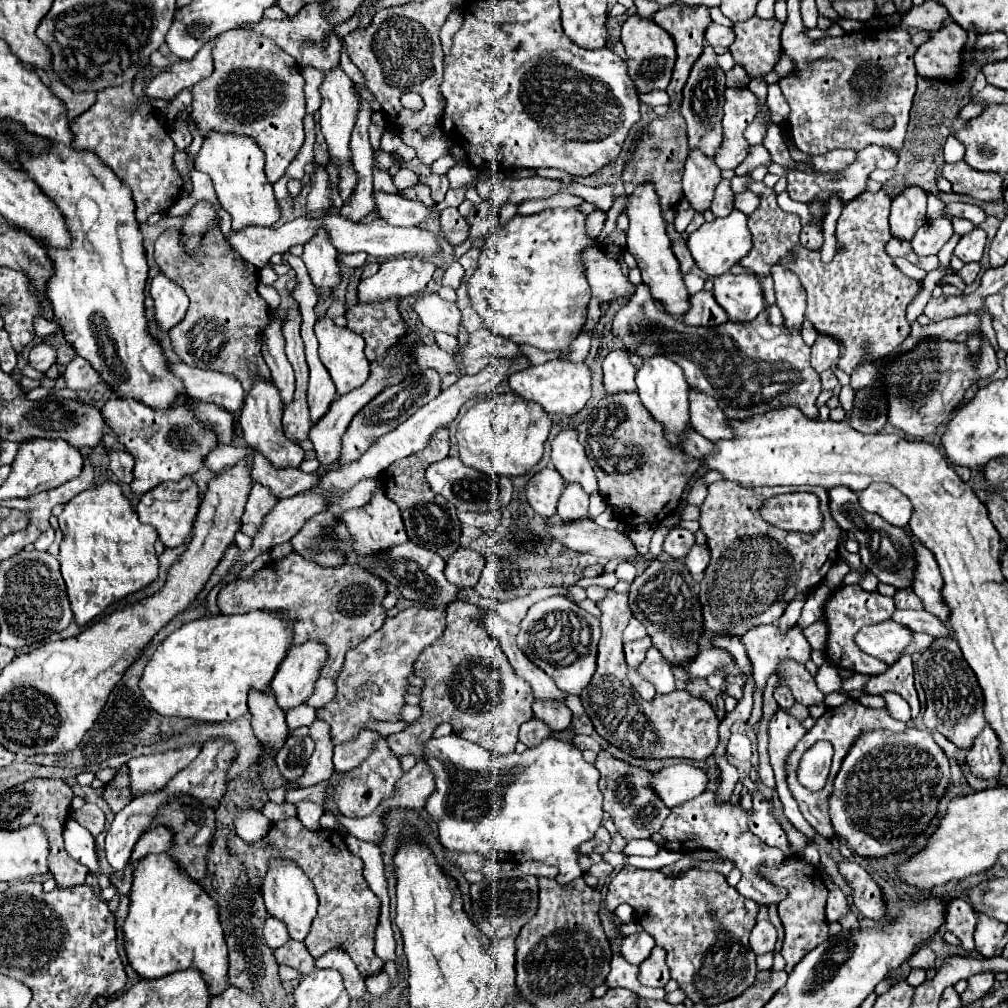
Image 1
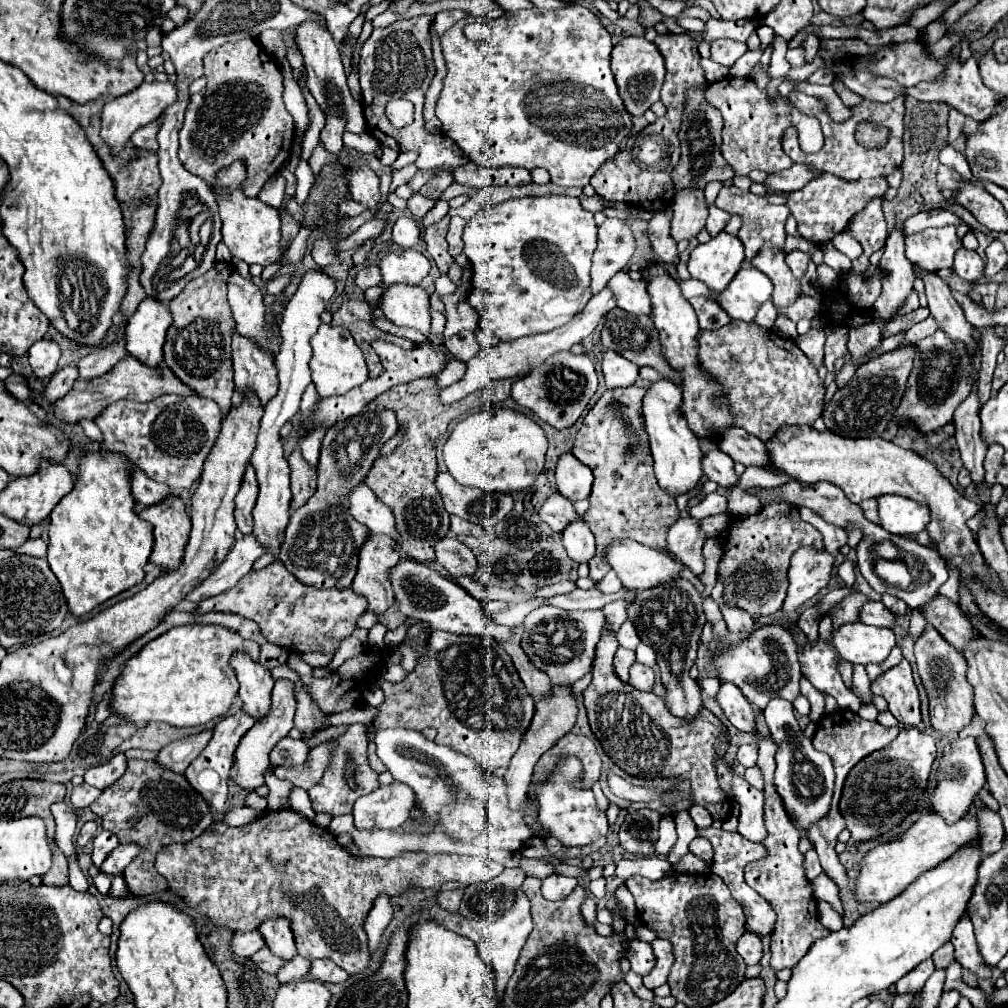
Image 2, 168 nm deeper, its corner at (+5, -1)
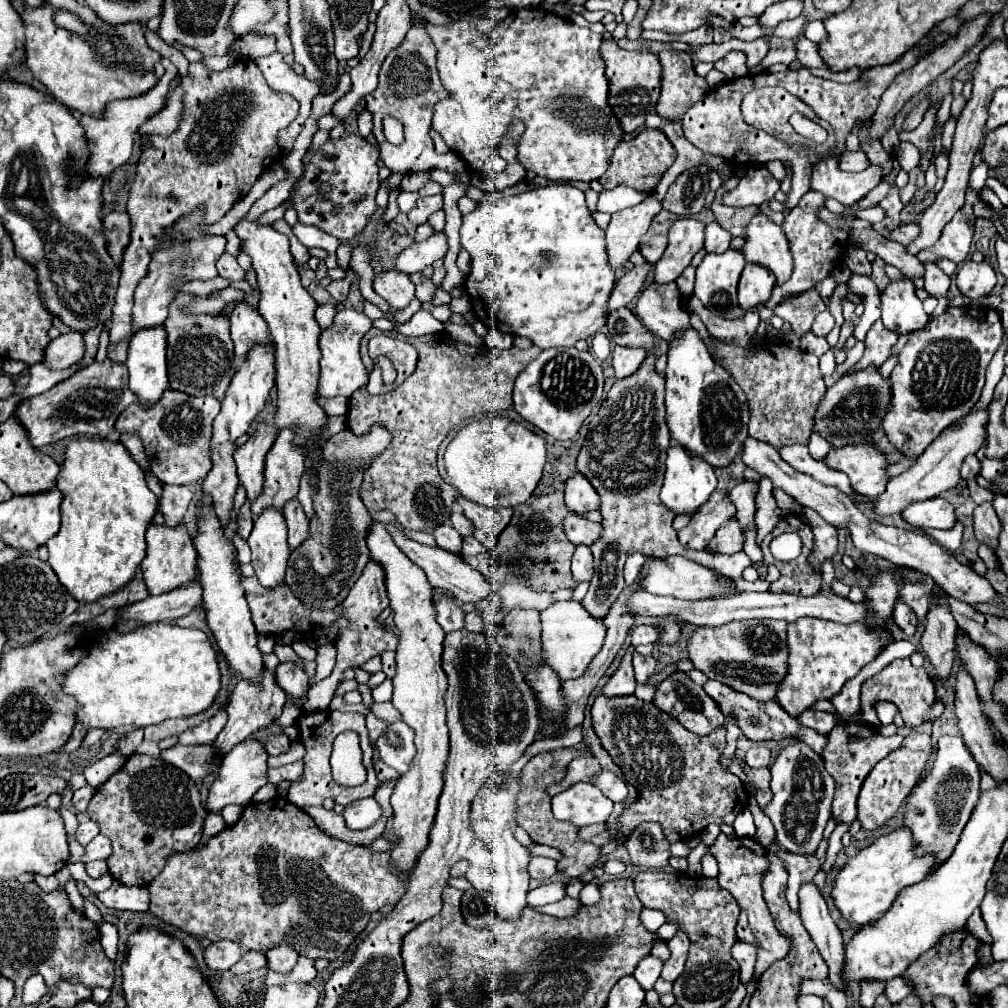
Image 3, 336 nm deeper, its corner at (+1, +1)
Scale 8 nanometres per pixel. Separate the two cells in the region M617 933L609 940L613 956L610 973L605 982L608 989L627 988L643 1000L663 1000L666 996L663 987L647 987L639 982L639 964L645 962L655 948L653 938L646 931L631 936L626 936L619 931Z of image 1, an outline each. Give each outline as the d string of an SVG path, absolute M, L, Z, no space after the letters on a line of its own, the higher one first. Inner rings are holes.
M619 931L617 933L616 936L612 936L609 940L613 956L610 964L610 973L605 982L608 989L617 987L627 988L632 990L639 998L643 998L643 1000L663 1000L663 997L666 996L666 991L664 991L663 987L647 987L639 982L639 965L630 964L622 957L620 952L622 941L624 941L626 935Z
M640 931L639 934L626 936L620 948L622 957L632 965L639 965L650 956L655 943L650 934L646 931Z

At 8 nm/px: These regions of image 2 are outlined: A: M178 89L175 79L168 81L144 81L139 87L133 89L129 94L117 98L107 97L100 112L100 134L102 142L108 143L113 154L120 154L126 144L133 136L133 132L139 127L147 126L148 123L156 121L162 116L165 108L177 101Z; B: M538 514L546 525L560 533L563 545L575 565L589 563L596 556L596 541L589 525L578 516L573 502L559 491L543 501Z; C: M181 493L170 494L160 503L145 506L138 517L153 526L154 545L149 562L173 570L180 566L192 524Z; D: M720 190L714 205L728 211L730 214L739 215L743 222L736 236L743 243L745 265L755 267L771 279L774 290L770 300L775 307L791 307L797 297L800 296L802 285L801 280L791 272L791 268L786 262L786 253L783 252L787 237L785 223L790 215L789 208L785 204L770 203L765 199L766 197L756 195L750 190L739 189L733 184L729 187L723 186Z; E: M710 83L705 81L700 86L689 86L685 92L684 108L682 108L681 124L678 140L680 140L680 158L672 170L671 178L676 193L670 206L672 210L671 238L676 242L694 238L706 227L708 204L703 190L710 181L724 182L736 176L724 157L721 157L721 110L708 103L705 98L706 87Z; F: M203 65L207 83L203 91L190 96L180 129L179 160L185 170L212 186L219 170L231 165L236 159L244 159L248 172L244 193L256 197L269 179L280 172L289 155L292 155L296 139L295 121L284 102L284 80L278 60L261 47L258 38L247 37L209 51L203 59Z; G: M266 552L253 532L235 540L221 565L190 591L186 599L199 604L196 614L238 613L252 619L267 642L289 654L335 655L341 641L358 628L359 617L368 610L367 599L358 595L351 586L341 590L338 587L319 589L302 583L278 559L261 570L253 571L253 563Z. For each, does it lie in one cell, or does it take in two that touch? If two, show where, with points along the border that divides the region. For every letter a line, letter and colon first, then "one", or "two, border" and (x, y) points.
A: one
B: two, border (579, 518), (572, 520), (560, 534)
C: one
D: two, border (782, 251), (767, 242), (751, 259), (750, 265)
E: two, border (676, 190), (689, 186), (702, 190)
F: one
G: two, border (252, 570), (249, 570), (227, 590), (208, 596), (198, 603)

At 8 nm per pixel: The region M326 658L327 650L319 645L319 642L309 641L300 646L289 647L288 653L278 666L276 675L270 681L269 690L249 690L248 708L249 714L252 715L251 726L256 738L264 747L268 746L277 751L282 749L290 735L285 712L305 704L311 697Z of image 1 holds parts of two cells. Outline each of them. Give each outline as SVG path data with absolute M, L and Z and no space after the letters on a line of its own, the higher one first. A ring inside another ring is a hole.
M319 642L289 647L269 686L284 713L305 704L311 697L326 658L327 650Z
M250 689L248 708L256 738L264 747L281 750L290 731L286 723L286 713L278 706L274 692Z

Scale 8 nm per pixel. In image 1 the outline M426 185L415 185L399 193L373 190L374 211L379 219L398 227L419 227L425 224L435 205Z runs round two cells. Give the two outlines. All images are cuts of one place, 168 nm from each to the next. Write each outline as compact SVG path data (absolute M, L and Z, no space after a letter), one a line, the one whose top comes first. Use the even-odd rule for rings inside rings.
M415 185L411 188L407 188L407 190L399 191L399 194L403 196L403 198L409 198L410 200L414 200L424 204L428 208L432 208L435 205L434 200L431 198L431 190L426 185Z
M373 190L374 211L379 219L398 227L419 227L425 224L431 208L424 204L403 198L399 193L386 193Z

